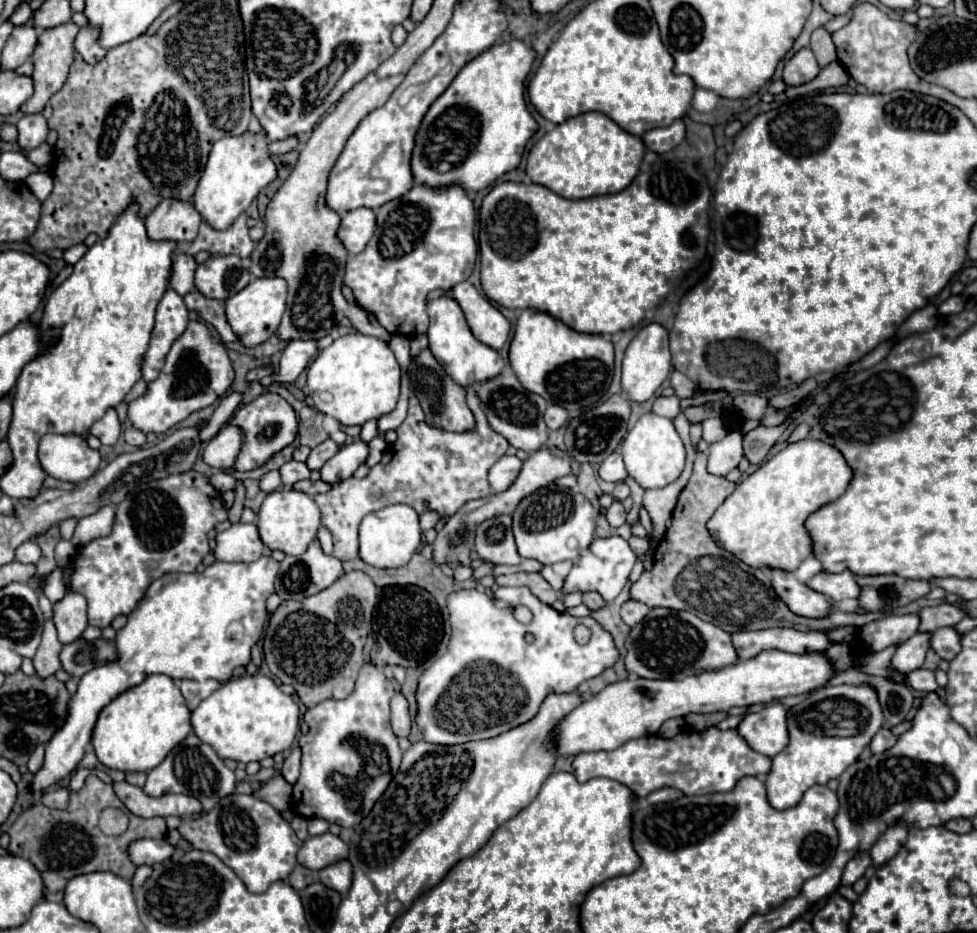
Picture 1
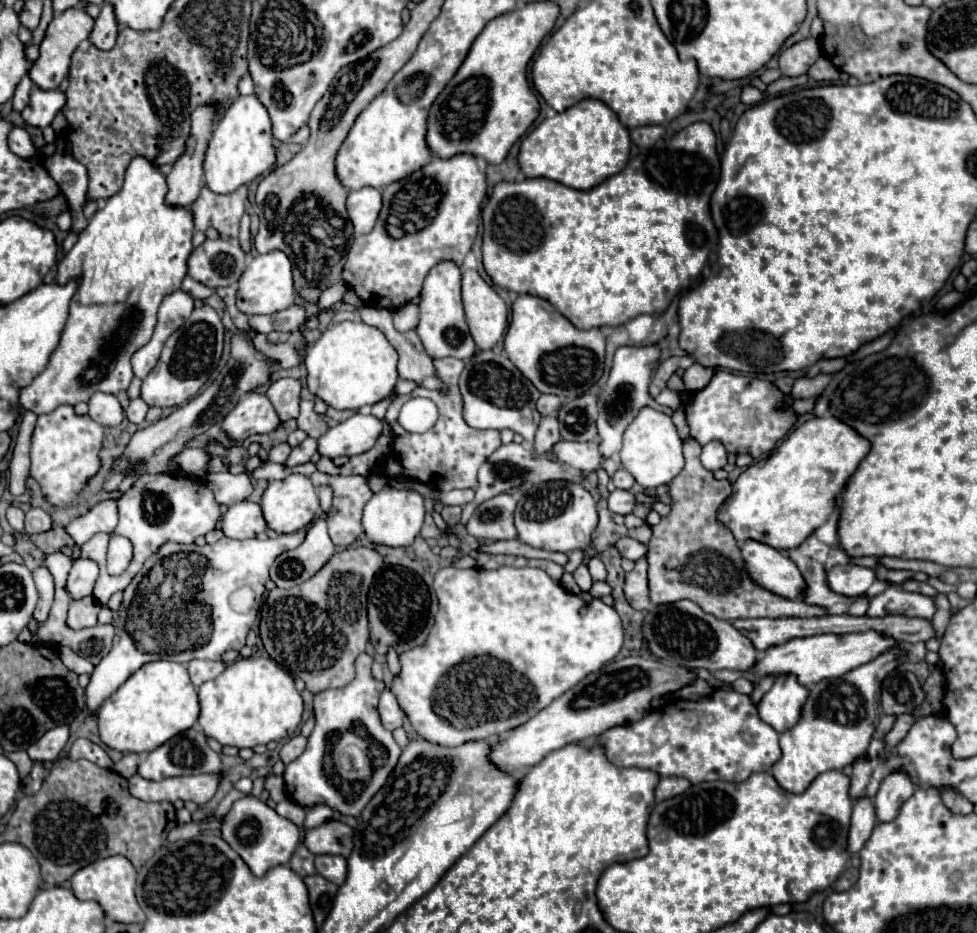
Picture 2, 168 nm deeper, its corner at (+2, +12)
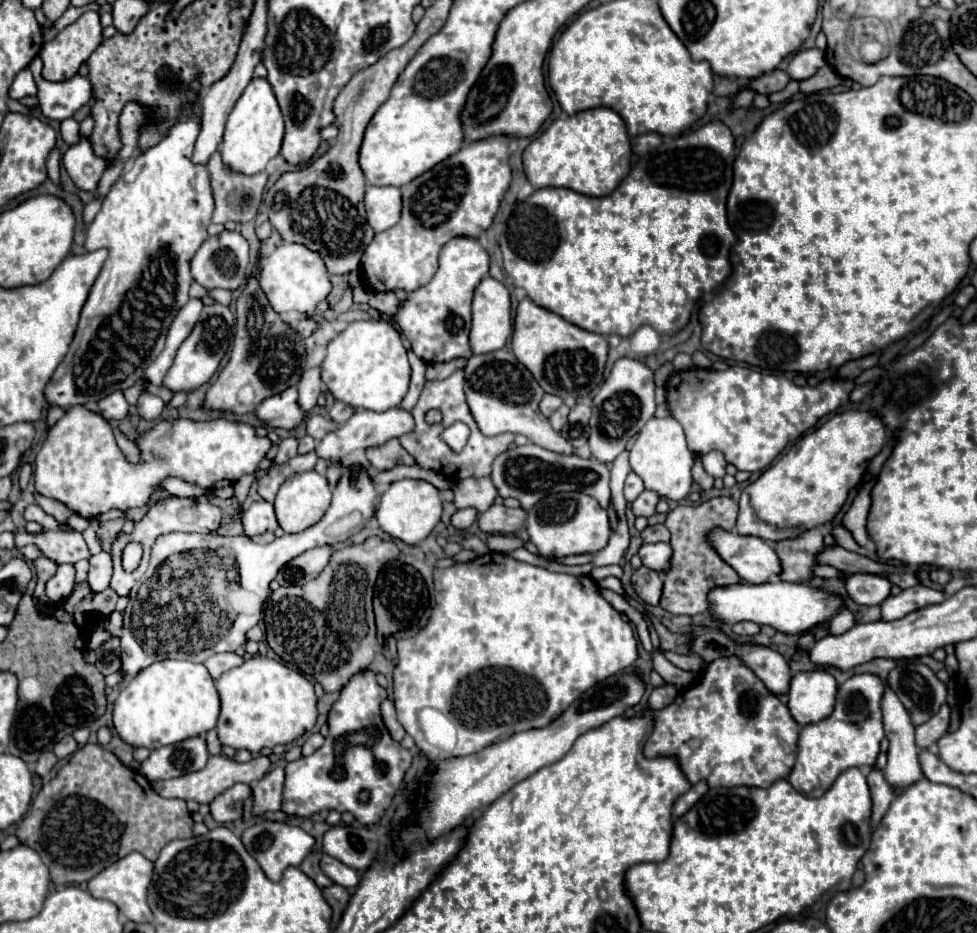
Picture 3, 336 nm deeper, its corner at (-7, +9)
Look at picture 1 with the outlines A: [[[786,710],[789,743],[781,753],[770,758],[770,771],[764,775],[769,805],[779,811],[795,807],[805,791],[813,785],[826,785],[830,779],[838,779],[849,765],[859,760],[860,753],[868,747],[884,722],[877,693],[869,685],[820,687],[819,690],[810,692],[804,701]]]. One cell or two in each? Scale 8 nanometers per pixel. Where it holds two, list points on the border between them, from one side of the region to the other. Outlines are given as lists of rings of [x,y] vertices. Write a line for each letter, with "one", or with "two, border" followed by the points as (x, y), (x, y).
A: one

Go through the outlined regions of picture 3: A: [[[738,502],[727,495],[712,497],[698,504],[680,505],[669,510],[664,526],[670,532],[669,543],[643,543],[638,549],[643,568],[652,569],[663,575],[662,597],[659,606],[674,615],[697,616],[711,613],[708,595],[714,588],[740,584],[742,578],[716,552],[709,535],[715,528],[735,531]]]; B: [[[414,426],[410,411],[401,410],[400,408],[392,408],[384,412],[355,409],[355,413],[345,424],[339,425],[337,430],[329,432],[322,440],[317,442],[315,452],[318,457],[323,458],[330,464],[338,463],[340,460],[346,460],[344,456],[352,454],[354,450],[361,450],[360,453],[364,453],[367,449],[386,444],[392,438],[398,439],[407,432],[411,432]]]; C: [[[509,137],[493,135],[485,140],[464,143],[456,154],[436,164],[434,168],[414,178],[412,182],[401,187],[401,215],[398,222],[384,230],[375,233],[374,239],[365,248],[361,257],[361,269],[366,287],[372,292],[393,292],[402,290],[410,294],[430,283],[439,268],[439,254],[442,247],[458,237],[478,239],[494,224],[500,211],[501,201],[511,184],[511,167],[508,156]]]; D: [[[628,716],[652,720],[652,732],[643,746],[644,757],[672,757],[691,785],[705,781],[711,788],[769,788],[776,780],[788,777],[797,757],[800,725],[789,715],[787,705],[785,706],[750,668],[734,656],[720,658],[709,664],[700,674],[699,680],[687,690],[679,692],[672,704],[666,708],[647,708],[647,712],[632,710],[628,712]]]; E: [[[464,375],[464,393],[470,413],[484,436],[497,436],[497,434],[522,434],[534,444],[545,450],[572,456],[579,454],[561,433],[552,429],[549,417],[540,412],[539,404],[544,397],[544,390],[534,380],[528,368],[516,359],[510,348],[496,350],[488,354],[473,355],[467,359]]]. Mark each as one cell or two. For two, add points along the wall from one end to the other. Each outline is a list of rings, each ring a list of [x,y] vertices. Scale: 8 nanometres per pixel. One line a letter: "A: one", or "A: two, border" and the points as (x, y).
A: two, border (669, 542), (672, 551), (668, 567), (661, 573)
B: one
C: one
D: one
E: one

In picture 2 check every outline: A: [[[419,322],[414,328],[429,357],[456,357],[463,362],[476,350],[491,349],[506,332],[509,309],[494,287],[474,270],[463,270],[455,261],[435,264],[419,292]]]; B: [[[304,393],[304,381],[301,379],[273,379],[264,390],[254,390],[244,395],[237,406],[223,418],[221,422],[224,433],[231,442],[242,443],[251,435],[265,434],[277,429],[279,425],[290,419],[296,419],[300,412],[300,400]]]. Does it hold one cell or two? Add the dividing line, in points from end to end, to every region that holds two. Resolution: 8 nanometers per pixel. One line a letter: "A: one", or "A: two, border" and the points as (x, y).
A: two, border (462, 269), (461, 304), (468, 332), (476, 349)
B: two, border (264, 390), (272, 406), (282, 422)

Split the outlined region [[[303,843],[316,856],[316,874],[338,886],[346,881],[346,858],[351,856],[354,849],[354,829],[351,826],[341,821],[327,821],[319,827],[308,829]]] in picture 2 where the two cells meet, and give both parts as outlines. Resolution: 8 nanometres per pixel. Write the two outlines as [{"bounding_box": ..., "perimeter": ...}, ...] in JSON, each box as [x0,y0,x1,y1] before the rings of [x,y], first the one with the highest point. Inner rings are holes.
[{"bounding_box":[303,820,354,858],"perimeter":[[[330,820],[308,829],[303,843],[315,856],[326,854],[349,858],[354,849],[354,829],[341,821]]]},{"bounding_box":[314,855,348,886],"perimeter":[[[317,855],[314,859],[316,874],[319,874],[340,886],[346,881],[348,864],[340,855]]]}]

